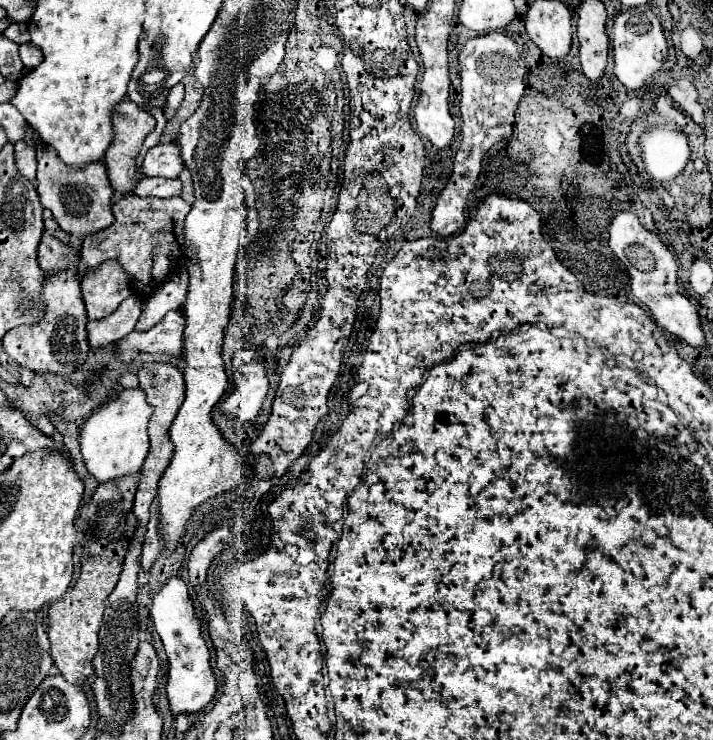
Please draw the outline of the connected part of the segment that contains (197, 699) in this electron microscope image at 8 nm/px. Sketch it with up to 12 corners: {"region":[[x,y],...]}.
{"region":[[171,576],[151,618],[169,660],[171,712],[215,696],[209,648],[187,584]]}

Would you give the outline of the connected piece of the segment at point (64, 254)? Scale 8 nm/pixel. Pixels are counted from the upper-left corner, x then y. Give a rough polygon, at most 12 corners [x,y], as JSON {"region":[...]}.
{"region":[[43,230],[37,258],[45,272],[79,270],[77,248]]}

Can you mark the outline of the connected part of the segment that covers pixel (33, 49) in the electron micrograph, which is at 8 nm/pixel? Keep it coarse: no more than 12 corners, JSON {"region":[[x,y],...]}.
{"region":[[31,42],[19,46],[27,68],[43,62],[41,50]]}

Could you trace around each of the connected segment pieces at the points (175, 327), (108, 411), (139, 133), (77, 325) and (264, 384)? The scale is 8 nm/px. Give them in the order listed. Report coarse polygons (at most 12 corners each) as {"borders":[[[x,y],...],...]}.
{"borders":[[[169,312],[147,332],[119,340],[121,360],[139,352],[181,356],[183,312]],[[121,388],[81,424],[99,482],[135,474],[149,450],[143,388]],[[125,96],[105,154],[111,186],[131,194],[135,156],[155,120]],[[47,274],[43,322],[3,336],[35,372],[71,374],[89,352],[79,274]],[[261,360],[239,364],[223,414],[253,420],[269,392]]]}

